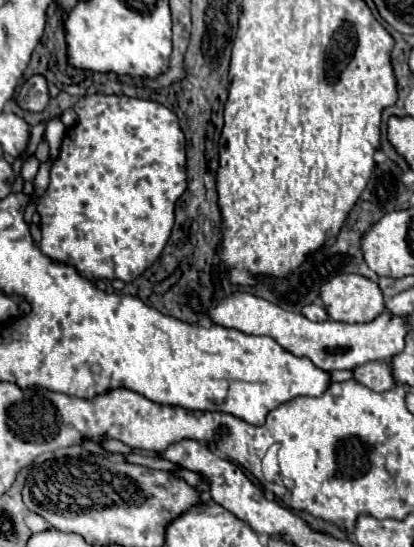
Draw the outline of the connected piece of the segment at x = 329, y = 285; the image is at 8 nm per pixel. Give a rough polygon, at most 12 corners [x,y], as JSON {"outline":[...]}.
{"outline":[[339,274],[319,292],[331,320],[369,322],[385,310],[379,286]]}

